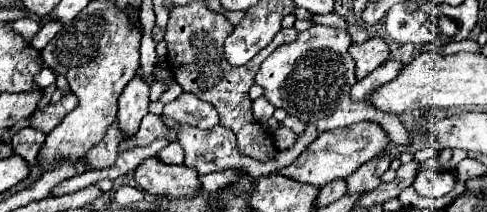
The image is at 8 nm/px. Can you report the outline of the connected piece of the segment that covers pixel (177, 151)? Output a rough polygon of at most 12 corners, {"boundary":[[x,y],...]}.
{"boundary":[[178,141],[158,153],[164,163],[184,161],[184,149]]}

